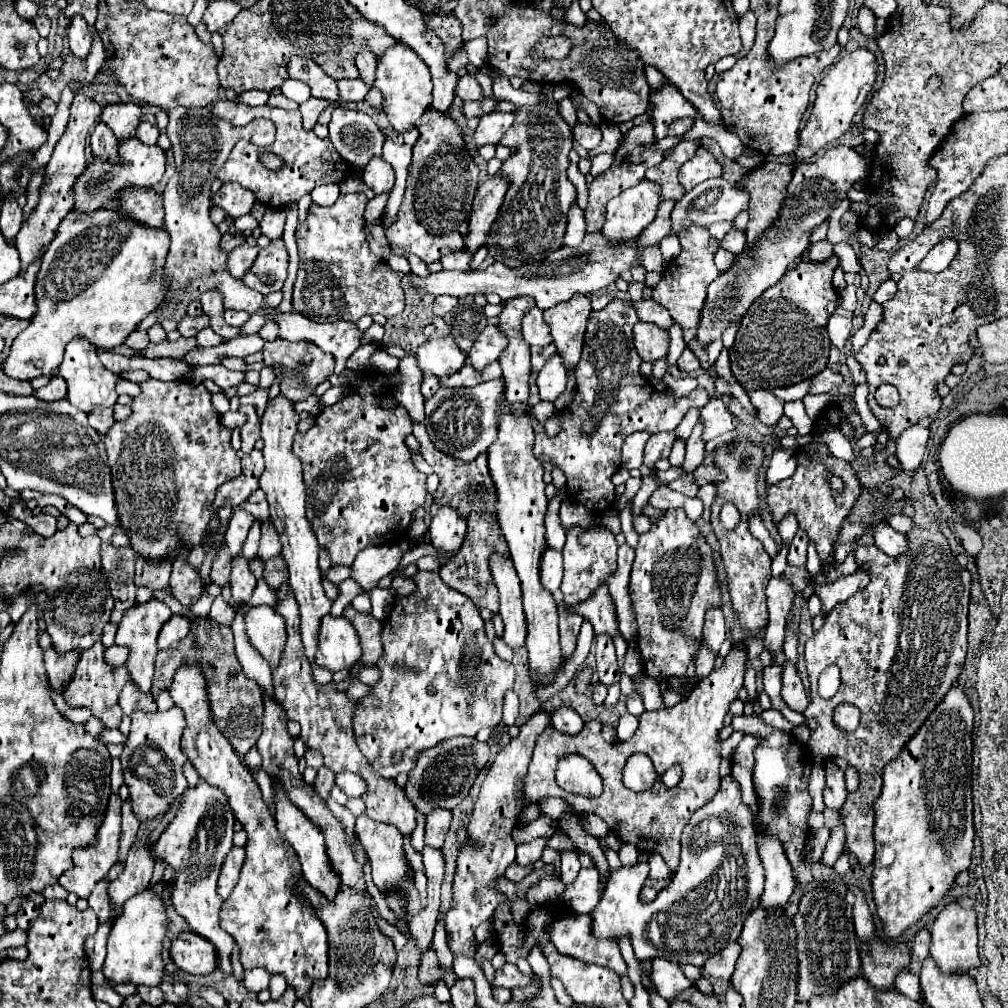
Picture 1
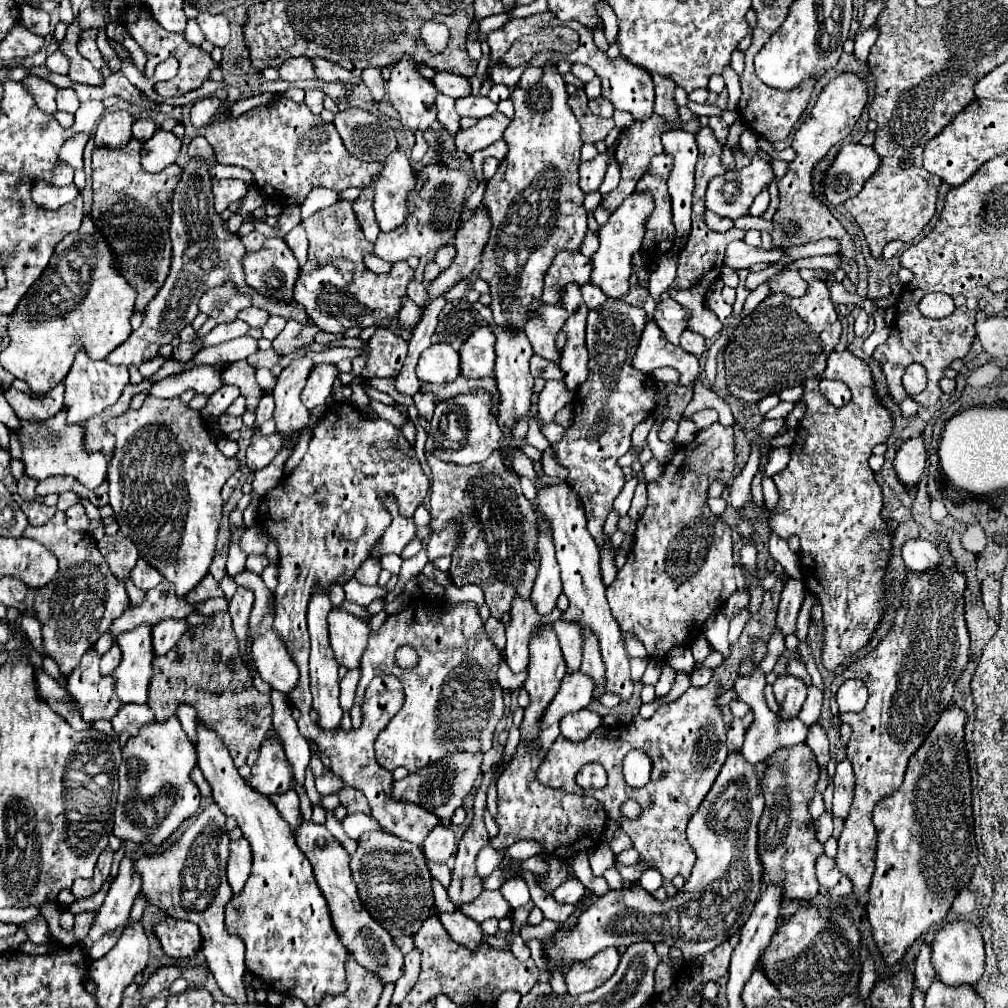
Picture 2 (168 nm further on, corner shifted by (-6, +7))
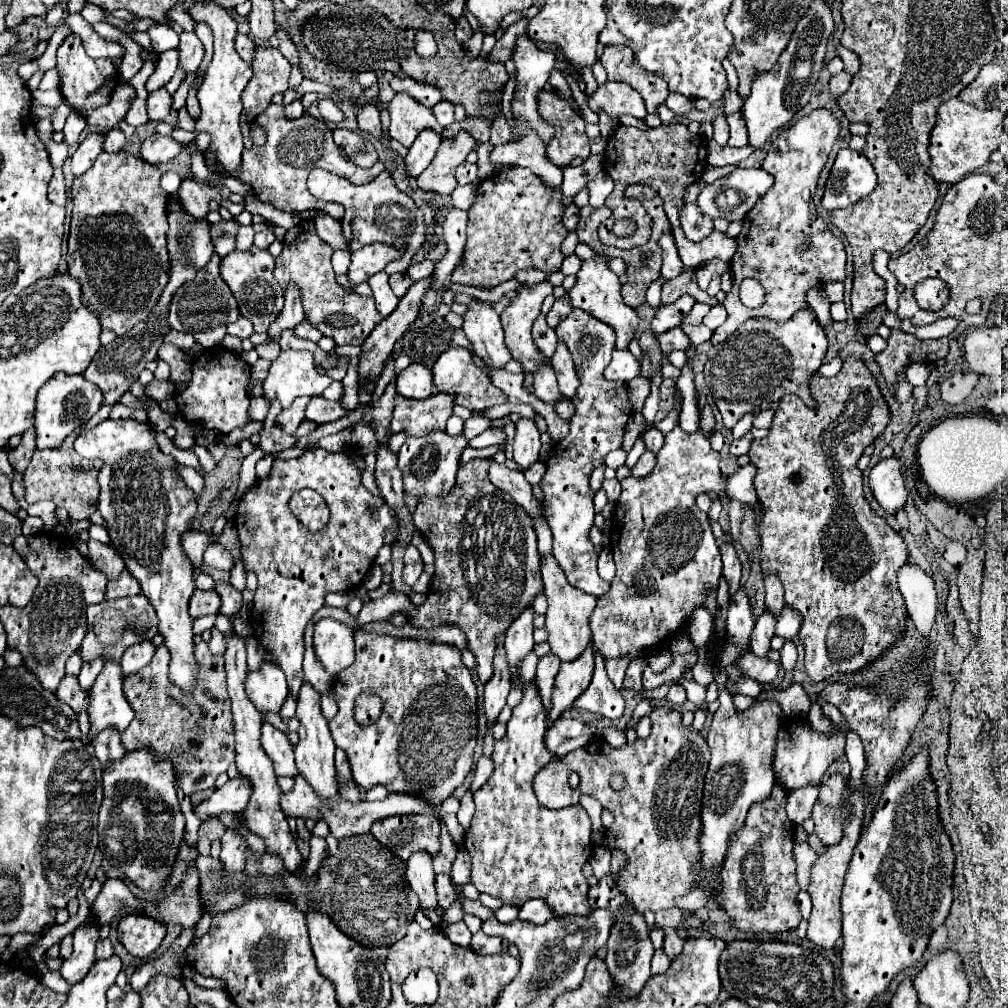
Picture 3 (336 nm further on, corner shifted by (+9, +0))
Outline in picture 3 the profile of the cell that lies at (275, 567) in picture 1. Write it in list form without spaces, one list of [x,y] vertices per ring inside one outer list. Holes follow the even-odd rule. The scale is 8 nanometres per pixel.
[[[220,544],[208,546],[208,550],[204,552],[204,562],[210,568],[218,568],[218,570],[230,570],[234,566],[232,554],[226,548],[222,548]]]

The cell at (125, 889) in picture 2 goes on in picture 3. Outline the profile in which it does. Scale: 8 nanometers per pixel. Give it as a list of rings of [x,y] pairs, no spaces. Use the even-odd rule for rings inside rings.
[[[88,916],[76,930],[74,930],[74,952],[68,960],[64,960],[60,972],[68,984],[80,982],[90,966],[96,962],[94,948],[100,938],[100,926],[96,926],[96,918]]]

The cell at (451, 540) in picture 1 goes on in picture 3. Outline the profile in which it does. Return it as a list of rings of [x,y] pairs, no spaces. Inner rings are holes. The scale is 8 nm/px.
[[[418,562],[418,564],[406,564],[406,568],[404,568],[404,582],[406,582],[408,586],[412,586],[412,584],[420,578],[422,568],[424,568],[422,562]]]

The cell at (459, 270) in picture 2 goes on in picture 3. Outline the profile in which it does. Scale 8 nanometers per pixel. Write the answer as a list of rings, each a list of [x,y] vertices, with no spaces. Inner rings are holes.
[[[428,276],[428,278],[420,280],[420,282],[414,282],[414,284],[410,286],[410,290],[400,298],[398,308],[396,308],[388,318],[384,318],[384,320],[370,332],[368,340],[362,344],[362,354],[360,354],[360,378],[370,378],[370,380],[374,380],[374,378],[382,372],[384,360],[392,354],[396,342],[404,336],[404,332],[406,332],[406,330],[410,328],[410,324],[416,320],[418,310],[420,310],[420,306],[422,306],[422,300],[424,300],[424,296],[426,296],[430,290],[436,290],[432,276]]]

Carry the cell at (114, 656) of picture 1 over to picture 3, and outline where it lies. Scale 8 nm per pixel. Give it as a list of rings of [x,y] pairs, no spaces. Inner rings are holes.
[[[100,658],[100,660],[94,660],[94,662],[84,662],[84,666],[82,666],[80,674],[78,674],[78,680],[80,680],[80,686],[82,686],[84,690],[90,690],[90,688],[92,688],[92,684],[94,684],[96,676],[100,674],[102,666],[104,666],[102,658]]]

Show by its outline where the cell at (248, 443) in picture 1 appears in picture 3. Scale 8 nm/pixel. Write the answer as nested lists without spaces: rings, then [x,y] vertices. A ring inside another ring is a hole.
[[[258,396],[258,398],[250,398],[250,408],[248,408],[248,414],[250,414],[250,420],[252,422],[262,422],[268,414],[268,400],[264,400],[264,396]]]

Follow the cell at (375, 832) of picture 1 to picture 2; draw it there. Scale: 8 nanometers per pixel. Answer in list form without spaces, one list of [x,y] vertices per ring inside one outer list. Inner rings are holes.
[[[353,813],[353,815],[347,815],[343,819],[343,829],[349,837],[357,839],[361,833],[367,833],[367,831],[375,831],[375,829],[381,829],[379,823],[371,817],[371,815],[365,815],[365,813]]]

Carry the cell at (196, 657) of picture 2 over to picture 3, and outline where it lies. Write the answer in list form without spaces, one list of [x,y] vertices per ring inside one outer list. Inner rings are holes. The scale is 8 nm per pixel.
[[[204,640],[194,646],[194,656],[198,664],[198,678],[192,694],[186,694],[170,682],[170,650],[164,644],[158,646],[152,662],[142,668],[142,672],[136,672],[124,680],[126,700],[136,716],[122,732],[122,744],[126,750],[152,748],[158,760],[168,756],[178,774],[178,786],[186,796],[214,788],[216,778],[228,770],[236,756],[236,730],[226,694],[224,658],[212,654]]]

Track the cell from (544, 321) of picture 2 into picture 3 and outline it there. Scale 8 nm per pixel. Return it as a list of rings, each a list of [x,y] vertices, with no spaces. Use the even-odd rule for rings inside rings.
[[[540,362],[536,366],[536,372],[532,372],[534,376],[534,394],[544,400],[544,402],[554,402],[560,396],[558,390],[558,382],[556,382],[556,374],[552,370],[550,364]]]

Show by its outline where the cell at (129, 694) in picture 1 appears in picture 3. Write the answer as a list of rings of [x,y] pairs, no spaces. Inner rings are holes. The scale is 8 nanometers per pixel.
[[[116,728],[102,730],[90,742],[96,748],[96,756],[100,758],[102,766],[106,766],[108,760],[118,760],[118,758],[122,758],[126,754],[126,748],[124,748],[124,744],[120,740],[120,732]]]

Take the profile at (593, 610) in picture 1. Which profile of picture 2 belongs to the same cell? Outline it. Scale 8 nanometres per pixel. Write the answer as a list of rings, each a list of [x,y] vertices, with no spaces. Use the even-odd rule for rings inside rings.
[[[515,597],[511,607],[511,623],[507,625],[507,647],[505,657],[507,665],[513,673],[519,673],[527,669],[529,665],[529,641],[531,641],[531,629],[546,623],[553,623],[561,619],[564,612],[557,607],[545,617],[535,613],[529,599]]]

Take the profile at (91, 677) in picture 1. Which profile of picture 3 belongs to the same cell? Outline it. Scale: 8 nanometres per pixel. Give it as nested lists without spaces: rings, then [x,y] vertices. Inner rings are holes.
[[[64,676],[60,682],[60,688],[56,690],[56,698],[64,704],[68,704],[76,714],[84,710],[84,702],[88,698],[88,692],[80,688],[76,676]]]

